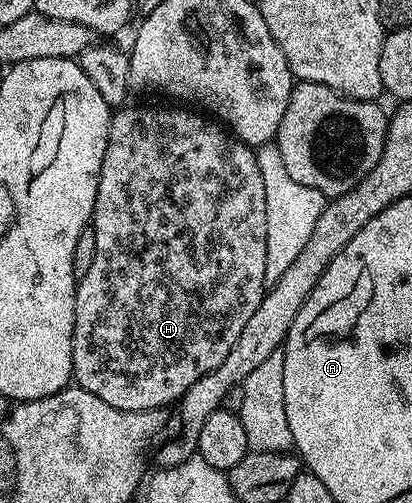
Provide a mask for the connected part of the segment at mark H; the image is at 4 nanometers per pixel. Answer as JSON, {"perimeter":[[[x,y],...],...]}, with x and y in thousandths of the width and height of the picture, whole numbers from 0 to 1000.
{"perimeter":[[[291,213],[269,233],[265,282],[255,314],[245,322],[231,419],[221,425],[218,441],[235,473],[235,505],[226,505],[226,523],[216,527],[216,537],[206,537],[206,545],[189,551],[182,567],[172,738],[180,761],[216,775],[216,783],[235,783],[245,799],[265,799],[265,807],[284,807],[284,815],[340,819],[374,811],[403,813],[405,803],[415,801],[422,805],[444,793],[444,785],[454,781],[459,767],[468,767],[468,759],[478,759],[478,751],[498,751],[507,736],[546,720],[546,704],[566,696],[566,680],[575,680],[595,640],[604,640],[614,616],[633,608],[633,592],[650,559],[643,553],[643,362],[633,362],[633,330],[624,330],[621,296],[612,288],[592,286],[578,270],[461,213],[318,213]]]}

